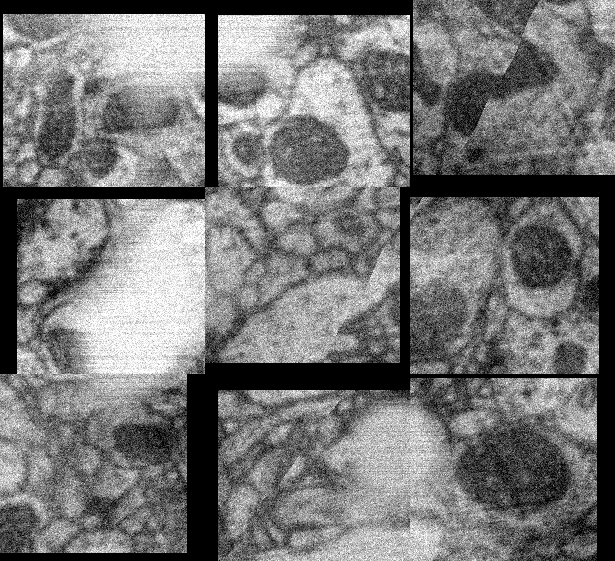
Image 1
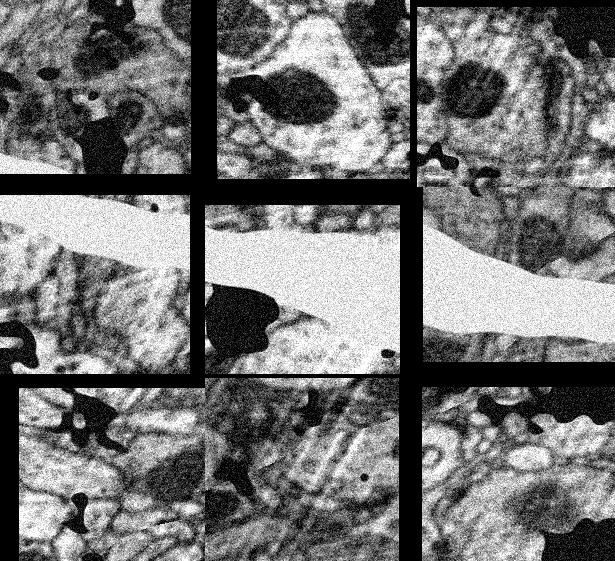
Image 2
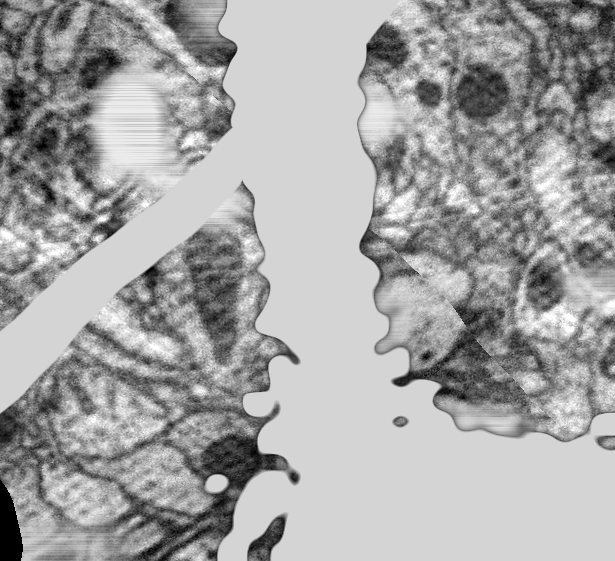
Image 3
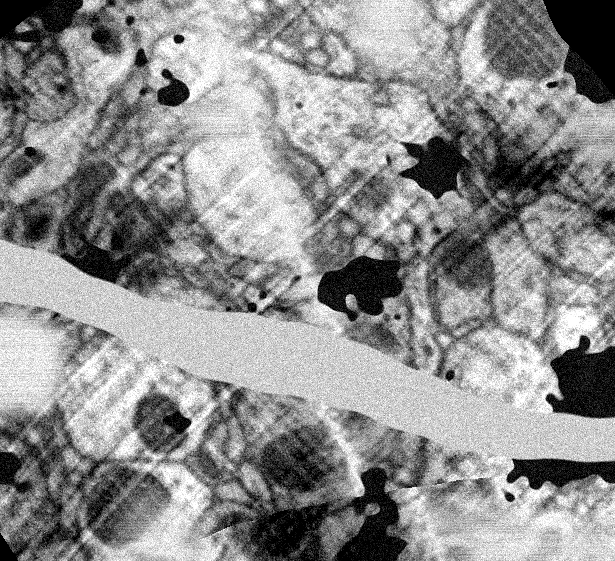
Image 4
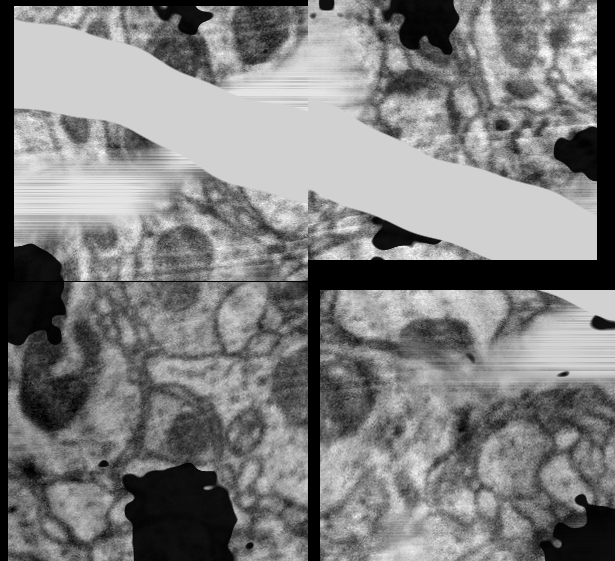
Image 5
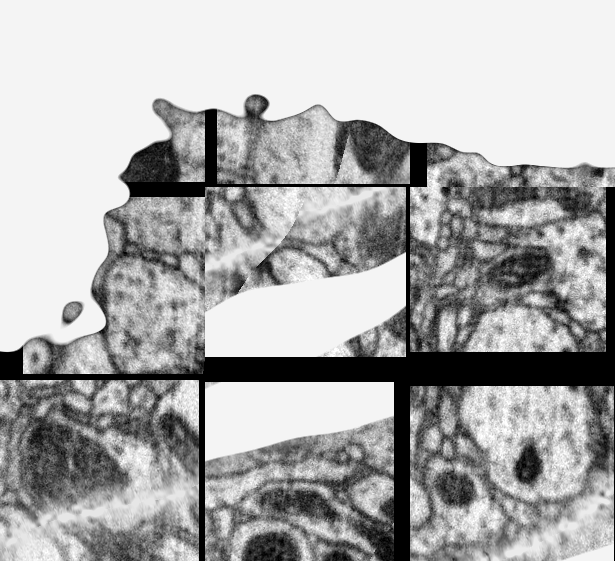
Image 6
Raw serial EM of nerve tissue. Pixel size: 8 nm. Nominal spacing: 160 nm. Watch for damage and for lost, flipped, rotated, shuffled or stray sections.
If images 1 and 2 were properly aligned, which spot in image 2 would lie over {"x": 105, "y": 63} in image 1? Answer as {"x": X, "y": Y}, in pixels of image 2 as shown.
{"x": 84, "y": 11}

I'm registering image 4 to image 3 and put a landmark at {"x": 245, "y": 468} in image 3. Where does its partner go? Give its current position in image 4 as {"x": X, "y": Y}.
{"x": 471, "y": 244}

